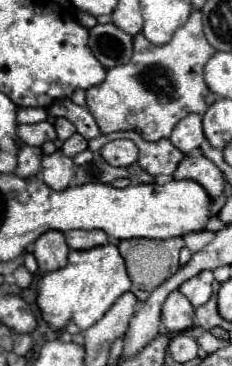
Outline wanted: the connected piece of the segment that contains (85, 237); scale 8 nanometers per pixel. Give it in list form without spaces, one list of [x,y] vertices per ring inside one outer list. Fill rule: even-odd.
[[[69,230],[65,232],[67,244],[73,250],[89,250],[101,244],[112,243],[118,245],[119,241],[107,236],[103,230]]]

